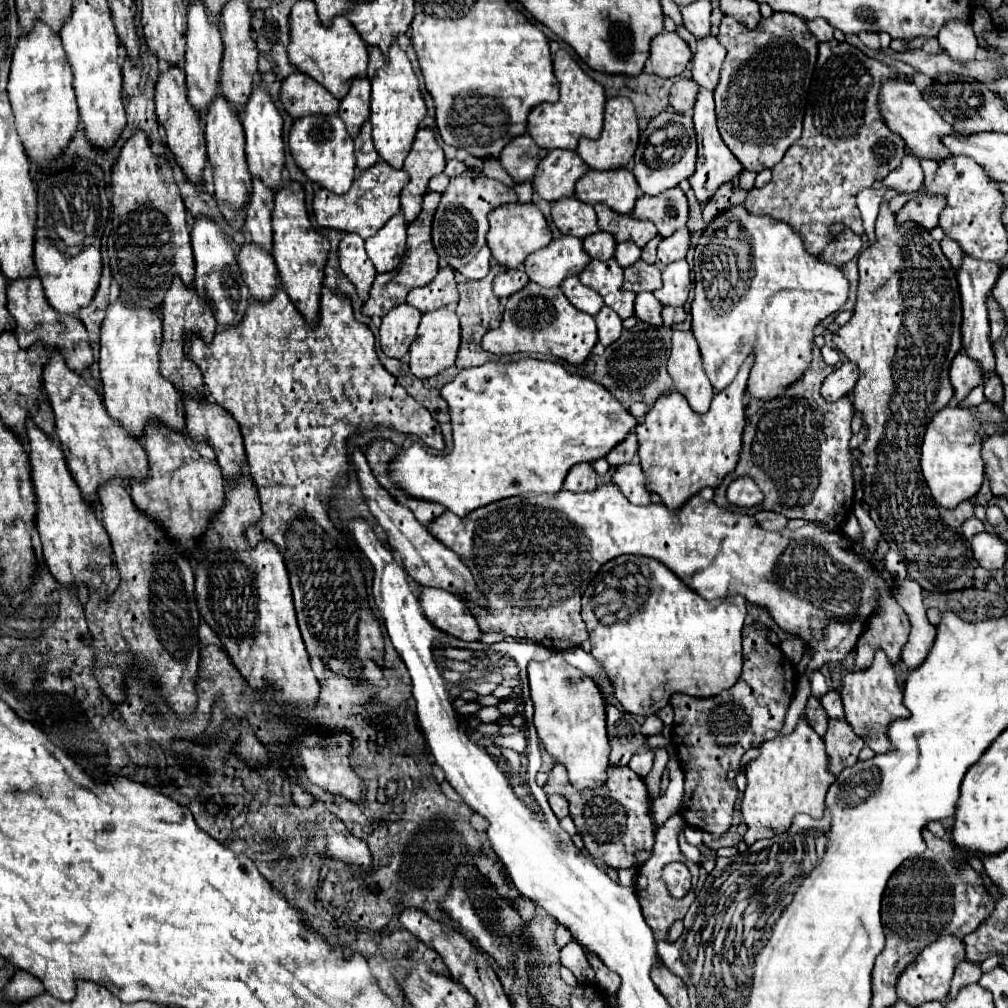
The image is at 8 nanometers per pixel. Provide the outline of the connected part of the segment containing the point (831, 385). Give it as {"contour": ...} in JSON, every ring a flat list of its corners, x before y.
{"contour":[[844,362,840,368,836,368,832,374,826,376,820,394,822,398,826,398,826,402,836,402,848,396,848,392,852,392,856,380,858,380,858,368,852,362]]}

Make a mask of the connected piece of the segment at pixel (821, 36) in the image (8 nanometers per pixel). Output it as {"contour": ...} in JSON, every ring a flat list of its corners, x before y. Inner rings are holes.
{"contour":[[816,18,816,20,810,20,808,22,808,28,810,28,810,32,818,38,818,42,828,42,828,40,832,40,834,36,832,36,832,26,826,22,826,20,822,20,822,18]]}

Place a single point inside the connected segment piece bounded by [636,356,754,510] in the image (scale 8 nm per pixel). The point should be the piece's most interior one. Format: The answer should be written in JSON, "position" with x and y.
{"position":[681,452]}

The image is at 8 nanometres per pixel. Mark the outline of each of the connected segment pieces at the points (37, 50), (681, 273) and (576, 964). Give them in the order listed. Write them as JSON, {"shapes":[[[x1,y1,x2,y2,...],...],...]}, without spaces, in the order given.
{"shapes":[[[44,22,36,24,28,36,18,40,12,58,8,94,16,118,16,130,28,158,40,168,52,166,74,138,80,118,72,88,72,72,60,36]],[[678,260,674,264,668,264,662,272,664,286,654,292,654,296,664,306,684,306,690,290,690,270,686,260]],[[570,942,560,950,562,966,566,966,582,984,594,984,594,970,588,966,586,952,576,942]]]}

